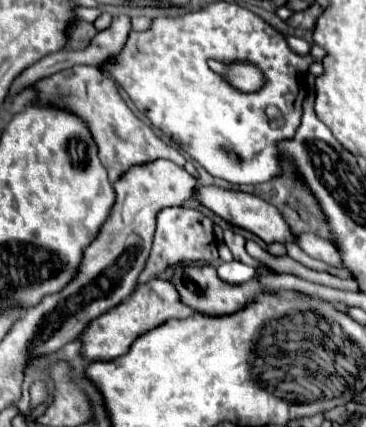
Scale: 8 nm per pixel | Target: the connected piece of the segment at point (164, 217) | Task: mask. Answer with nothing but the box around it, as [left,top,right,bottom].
[137,206,219,284]

